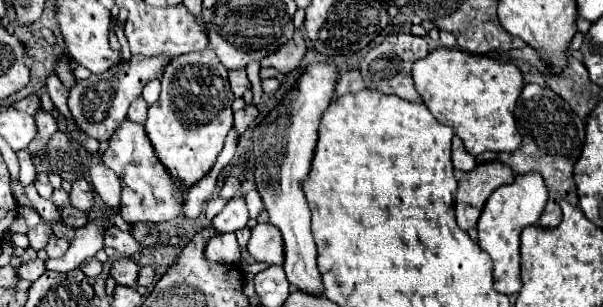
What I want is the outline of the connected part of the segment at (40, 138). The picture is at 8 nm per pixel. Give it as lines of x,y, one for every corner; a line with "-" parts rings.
40,109
40,113
34,115
34,121
36,121
36,137
34,137
32,145
28,145
30,153
36,153
38,149
42,149
42,145
48,143
48,137
58,129
56,119
44,109

